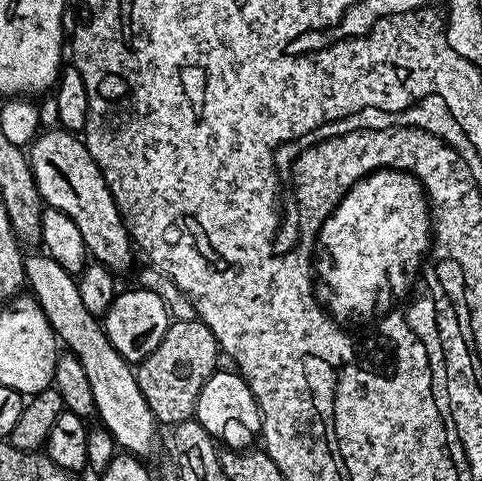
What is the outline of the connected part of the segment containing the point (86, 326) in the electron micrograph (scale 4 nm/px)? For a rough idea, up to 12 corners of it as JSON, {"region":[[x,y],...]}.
{"region":[[25,256],[25,283],[77,356],[118,449],[146,458],[159,425],[136,371],[83,306],[74,273]]}

